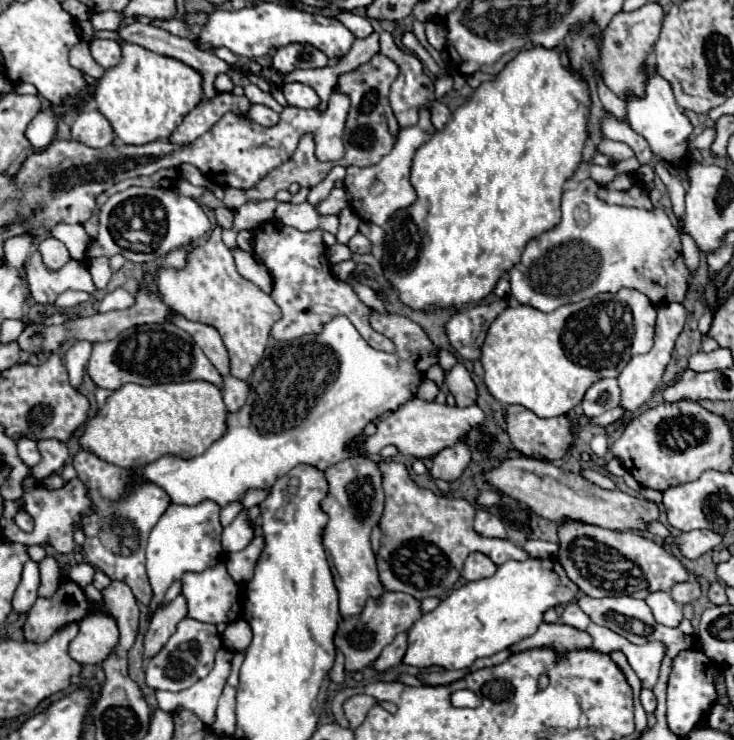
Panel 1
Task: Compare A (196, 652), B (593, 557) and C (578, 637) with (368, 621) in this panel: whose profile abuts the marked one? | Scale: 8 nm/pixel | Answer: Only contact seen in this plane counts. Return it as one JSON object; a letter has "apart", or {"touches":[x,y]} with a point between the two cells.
{"A":"apart","B":"apart","C":"apart"}

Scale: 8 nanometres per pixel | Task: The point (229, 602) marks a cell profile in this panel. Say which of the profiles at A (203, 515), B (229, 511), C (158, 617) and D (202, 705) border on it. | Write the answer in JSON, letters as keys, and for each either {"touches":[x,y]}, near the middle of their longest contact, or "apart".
{"A":{"touches":[201,571]},"B":"apart","C":{"touches":[185,602]},"D":"apart"}

